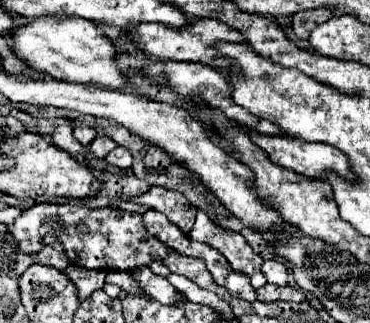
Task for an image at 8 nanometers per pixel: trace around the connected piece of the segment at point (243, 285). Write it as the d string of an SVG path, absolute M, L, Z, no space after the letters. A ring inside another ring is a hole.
M230 273L228 279L226 279L226 285L224 285L232 297L240 297L240 299L246 299L246 301L256 301L256 291L254 287L250 285L250 279L240 275L240 273Z

